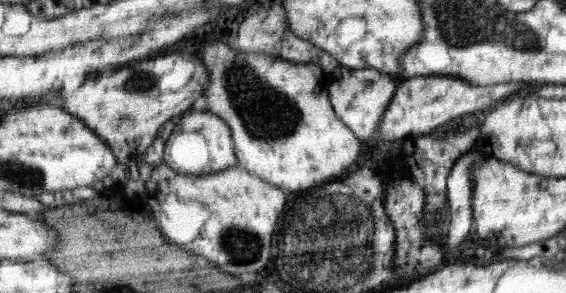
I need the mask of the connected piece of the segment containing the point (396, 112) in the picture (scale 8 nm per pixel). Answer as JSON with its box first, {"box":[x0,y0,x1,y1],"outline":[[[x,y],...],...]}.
{"box":[377,76,529,142],"outline":[[[415,76],[405,79],[396,87],[391,103],[387,105],[387,109],[379,119],[377,136],[381,140],[399,142],[409,137],[431,134],[437,126],[445,124],[456,116],[493,108],[525,85],[529,84],[511,82],[511,84],[489,84],[477,87],[453,76]]]}

